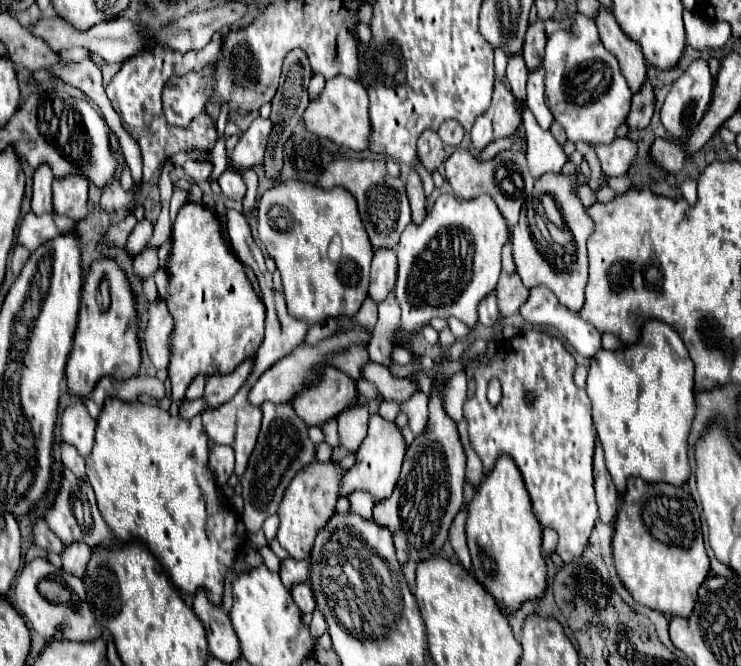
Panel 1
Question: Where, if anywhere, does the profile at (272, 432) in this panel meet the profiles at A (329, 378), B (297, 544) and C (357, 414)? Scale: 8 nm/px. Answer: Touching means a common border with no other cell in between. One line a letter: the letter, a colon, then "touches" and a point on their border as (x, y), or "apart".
A: touches (298, 415)
B: touches (289, 484)
C: apart

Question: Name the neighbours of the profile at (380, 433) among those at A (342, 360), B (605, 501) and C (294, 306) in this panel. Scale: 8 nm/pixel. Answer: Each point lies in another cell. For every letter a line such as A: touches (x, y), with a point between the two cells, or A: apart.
A: apart
B: apart
C: apart

